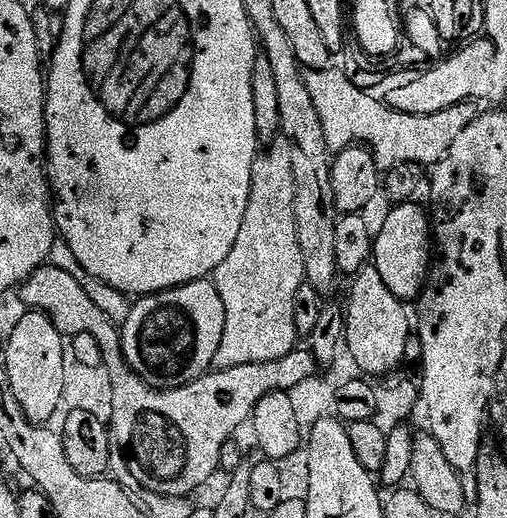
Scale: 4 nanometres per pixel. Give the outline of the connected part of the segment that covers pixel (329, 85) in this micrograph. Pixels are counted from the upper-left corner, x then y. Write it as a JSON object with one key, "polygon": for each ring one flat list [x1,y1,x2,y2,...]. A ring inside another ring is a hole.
{"polygon":[[342,68,340,69,312,69,306,74,309,95,313,95,317,115,321,115,327,145,333,151,350,149,352,145,362,145,374,153,375,162,380,167,438,165,449,151,449,147,453,147,457,135,461,135,461,131,465,131,465,127,469,127,469,123,473,123,481,112,476,102,462,101,433,115,402,113,392,109,390,104,378,101,370,92,360,88]]}

